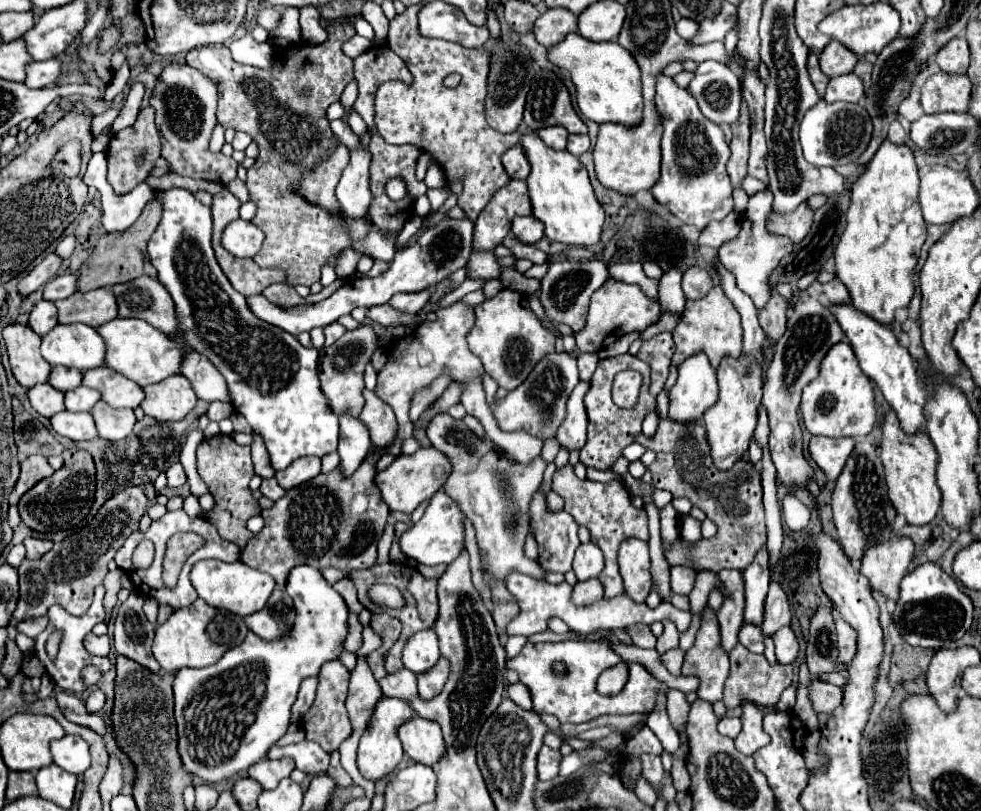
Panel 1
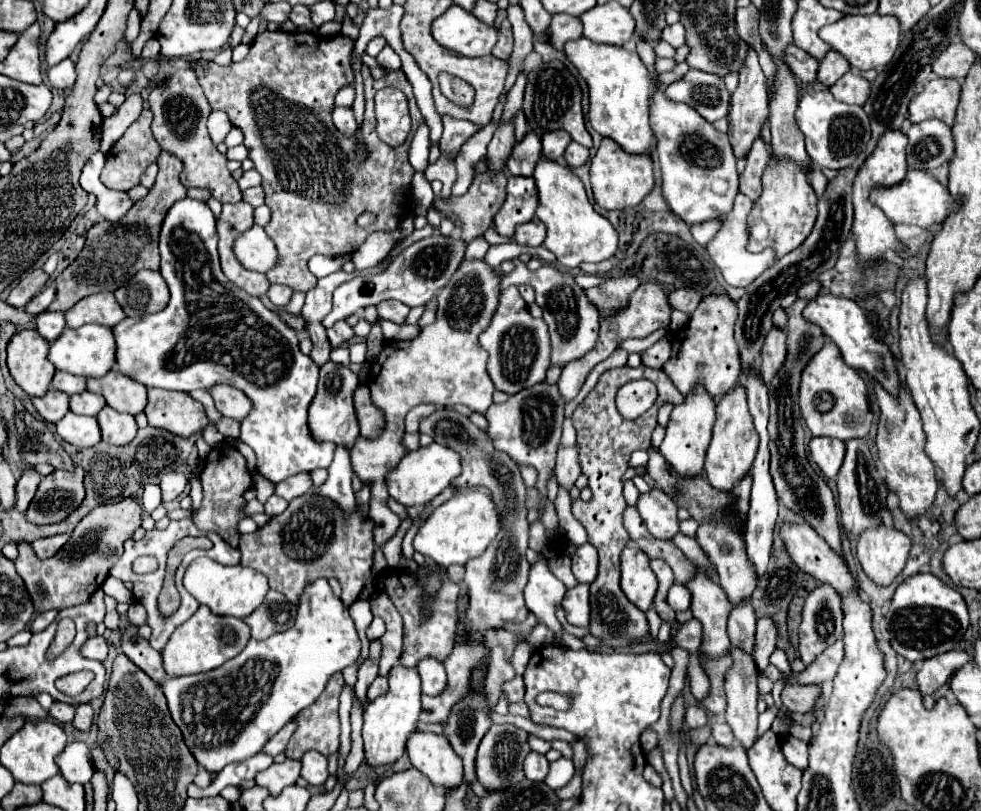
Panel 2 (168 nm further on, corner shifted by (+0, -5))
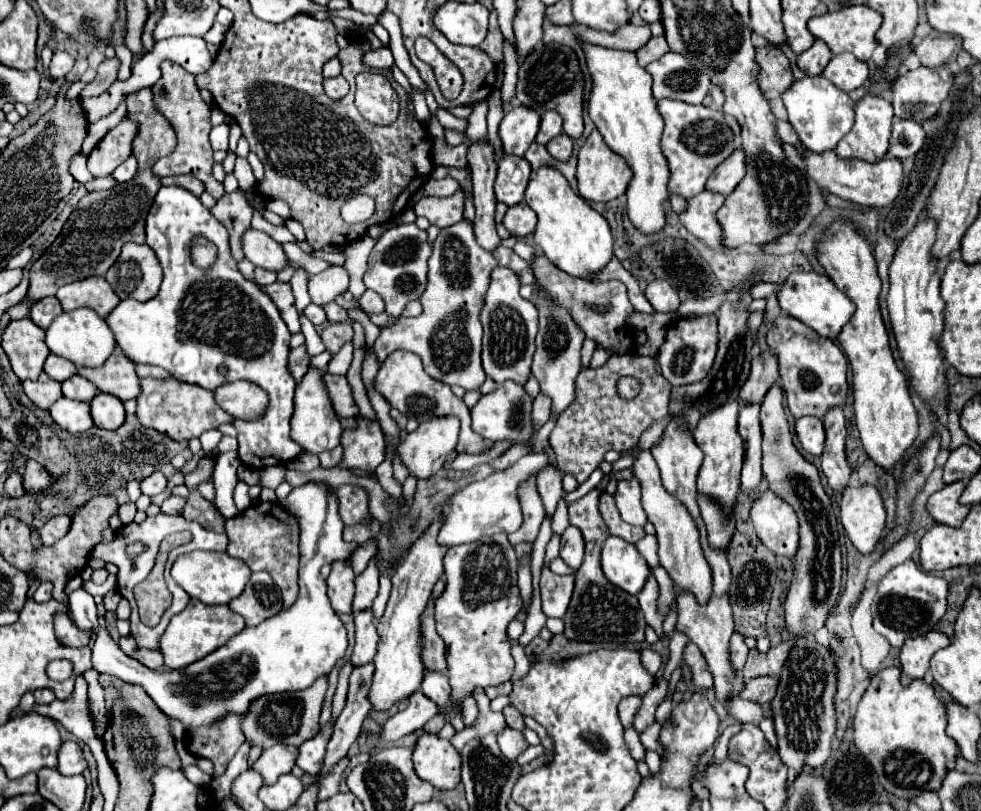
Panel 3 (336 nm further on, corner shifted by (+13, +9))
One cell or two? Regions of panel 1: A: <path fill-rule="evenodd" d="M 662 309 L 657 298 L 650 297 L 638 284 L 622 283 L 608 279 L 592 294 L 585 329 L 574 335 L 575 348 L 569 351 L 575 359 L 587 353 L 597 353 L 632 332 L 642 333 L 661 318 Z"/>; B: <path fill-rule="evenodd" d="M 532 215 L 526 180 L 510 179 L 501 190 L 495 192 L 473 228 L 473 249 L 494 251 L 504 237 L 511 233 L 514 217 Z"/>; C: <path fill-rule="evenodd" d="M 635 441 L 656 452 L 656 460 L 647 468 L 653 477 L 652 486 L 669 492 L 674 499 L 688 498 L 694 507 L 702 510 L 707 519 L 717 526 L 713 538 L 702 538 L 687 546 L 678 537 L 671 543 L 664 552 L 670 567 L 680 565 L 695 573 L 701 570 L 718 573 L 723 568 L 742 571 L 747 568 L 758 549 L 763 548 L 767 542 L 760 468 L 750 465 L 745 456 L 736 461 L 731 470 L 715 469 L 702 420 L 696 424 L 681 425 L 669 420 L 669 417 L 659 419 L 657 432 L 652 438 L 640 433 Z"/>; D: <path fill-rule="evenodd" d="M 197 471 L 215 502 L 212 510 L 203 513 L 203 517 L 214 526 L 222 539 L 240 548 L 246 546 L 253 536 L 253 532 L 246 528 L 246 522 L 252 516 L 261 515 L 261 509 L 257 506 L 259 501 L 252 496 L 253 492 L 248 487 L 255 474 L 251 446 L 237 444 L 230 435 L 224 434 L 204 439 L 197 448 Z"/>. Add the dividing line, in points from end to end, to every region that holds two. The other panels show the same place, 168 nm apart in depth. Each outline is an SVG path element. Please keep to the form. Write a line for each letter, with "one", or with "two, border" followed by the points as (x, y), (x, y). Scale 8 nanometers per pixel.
A: one
B: one
C: one
D: one

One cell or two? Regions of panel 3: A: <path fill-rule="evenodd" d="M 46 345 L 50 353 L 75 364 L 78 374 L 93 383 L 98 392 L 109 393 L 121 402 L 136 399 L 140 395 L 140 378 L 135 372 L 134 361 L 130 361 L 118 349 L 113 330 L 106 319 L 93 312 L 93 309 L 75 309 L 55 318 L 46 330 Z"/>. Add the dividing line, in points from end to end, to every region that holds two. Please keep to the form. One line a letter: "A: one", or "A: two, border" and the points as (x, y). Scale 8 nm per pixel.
A: two, border (117, 348), (100, 366), (81, 367), (78, 370)

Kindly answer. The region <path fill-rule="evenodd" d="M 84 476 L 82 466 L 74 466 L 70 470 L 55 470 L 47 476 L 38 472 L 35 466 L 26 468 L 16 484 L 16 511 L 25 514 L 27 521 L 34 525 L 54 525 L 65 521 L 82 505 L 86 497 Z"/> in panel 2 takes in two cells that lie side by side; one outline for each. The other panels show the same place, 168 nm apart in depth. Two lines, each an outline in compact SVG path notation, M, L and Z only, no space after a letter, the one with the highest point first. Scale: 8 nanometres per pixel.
M35 466L30 469L25 469L22 476L19 478L16 484L16 501L15 508L19 513L25 514L32 501L32 498L40 486L43 475L35 469Z
M74 466L70 470L55 470L51 475L43 476L36 494L25 511L25 517L34 525L54 525L70 517L86 497L84 485L85 471L82 466Z

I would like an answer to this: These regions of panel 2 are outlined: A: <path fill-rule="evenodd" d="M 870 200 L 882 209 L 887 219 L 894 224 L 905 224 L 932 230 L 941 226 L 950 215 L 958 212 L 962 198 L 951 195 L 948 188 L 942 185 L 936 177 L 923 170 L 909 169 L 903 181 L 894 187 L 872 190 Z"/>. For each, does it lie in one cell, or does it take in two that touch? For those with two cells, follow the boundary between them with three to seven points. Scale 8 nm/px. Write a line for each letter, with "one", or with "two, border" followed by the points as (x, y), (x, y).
A: one

